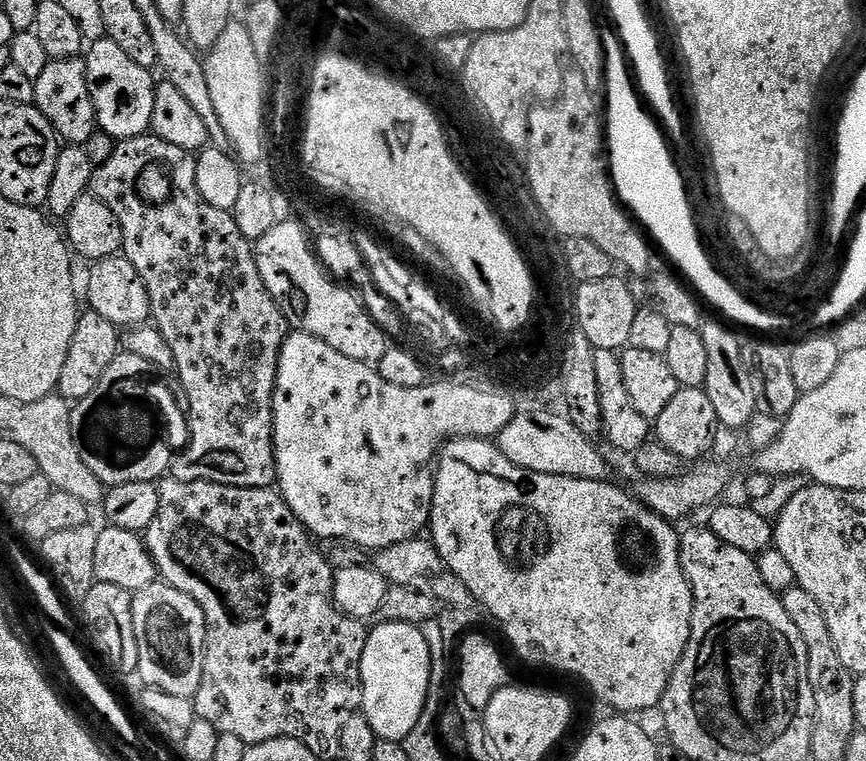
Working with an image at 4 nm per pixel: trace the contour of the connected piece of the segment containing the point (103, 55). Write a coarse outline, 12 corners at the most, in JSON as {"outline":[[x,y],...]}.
{"outline":[[117,37],[85,64],[96,115],[149,121],[156,78]]}

